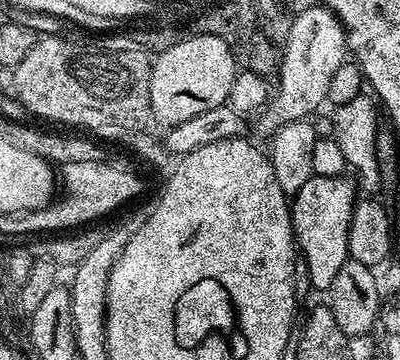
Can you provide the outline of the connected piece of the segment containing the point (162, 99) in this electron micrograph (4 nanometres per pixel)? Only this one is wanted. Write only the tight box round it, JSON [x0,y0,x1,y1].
[149,35,237,125]

